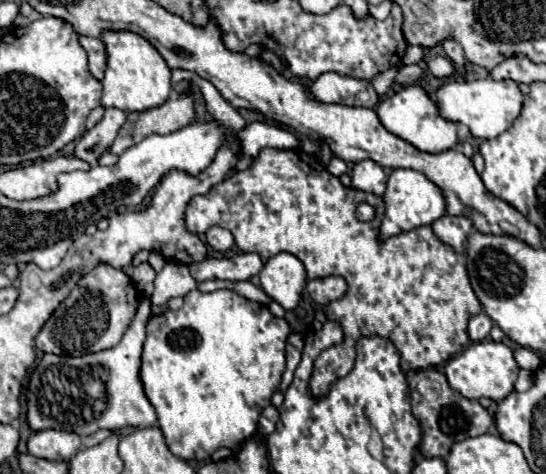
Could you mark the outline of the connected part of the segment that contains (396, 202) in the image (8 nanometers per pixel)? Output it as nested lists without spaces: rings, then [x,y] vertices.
[[[393,170],[387,178],[383,202],[385,202],[385,218],[379,228],[381,242],[385,242],[389,236],[395,236],[425,224],[433,224],[437,218],[445,214],[445,200],[439,188],[431,184],[421,172],[415,172],[415,170]]]

